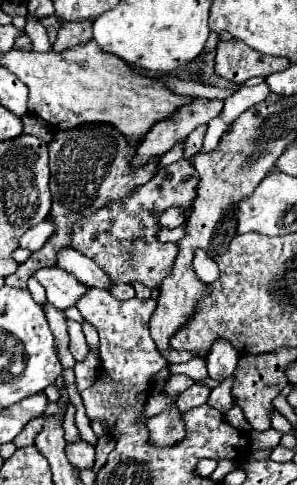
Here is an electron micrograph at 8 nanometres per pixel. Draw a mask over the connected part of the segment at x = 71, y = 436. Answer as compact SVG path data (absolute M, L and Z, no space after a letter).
M73 405L67 407L63 427L65 427L65 441L67 441L67 443L75 443L75 439L79 437L79 429L77 429L77 425L75 425L75 407L73 407Z

